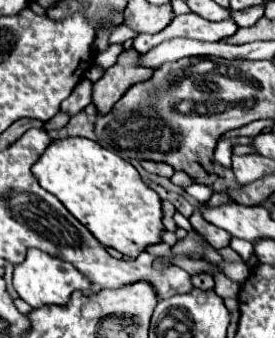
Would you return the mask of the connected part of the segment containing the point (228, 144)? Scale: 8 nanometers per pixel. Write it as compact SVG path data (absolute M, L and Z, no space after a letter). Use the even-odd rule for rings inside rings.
M238 137L235 139L225 139L218 142L214 152L214 158L224 167L232 165L232 149L236 145L250 145L252 137Z

